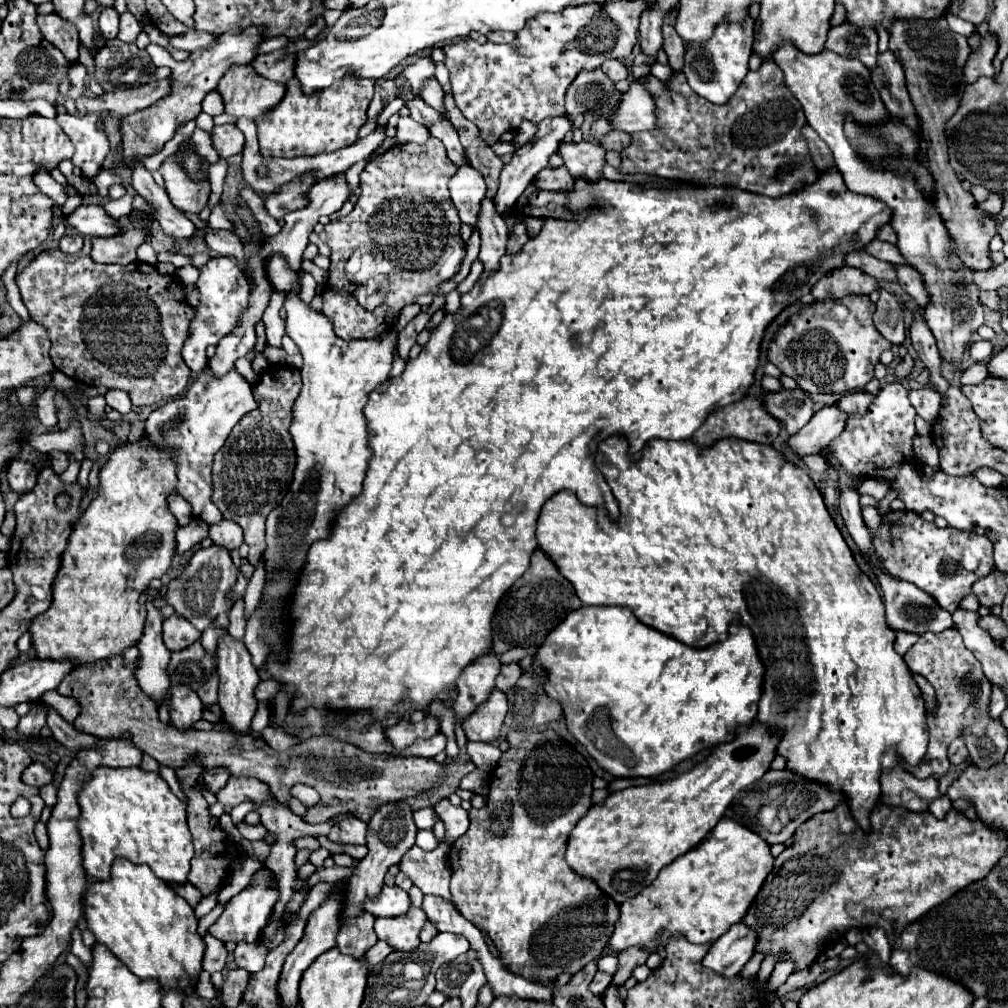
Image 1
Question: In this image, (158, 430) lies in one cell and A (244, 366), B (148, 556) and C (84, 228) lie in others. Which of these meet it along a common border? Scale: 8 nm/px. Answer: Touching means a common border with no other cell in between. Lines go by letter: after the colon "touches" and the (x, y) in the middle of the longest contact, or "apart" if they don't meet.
A: touches (242, 376)
B: touches (169, 458)
C: apart

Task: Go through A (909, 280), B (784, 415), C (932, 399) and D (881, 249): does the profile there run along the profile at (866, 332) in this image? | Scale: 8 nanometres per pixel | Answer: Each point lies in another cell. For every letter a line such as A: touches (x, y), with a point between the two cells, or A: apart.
A: apart
B: touches (804, 390)
C: apart
D: apart

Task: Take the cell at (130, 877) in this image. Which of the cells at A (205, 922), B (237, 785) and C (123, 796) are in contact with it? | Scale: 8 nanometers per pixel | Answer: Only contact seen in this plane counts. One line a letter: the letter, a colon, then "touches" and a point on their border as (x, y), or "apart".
A: touches (197, 930)
B: apart
C: touches (137, 865)

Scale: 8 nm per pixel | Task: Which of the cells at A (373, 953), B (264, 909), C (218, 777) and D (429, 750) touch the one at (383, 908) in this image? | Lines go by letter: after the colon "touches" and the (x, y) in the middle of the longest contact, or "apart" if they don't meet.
A: apart
B: apart
C: apart
D: apart

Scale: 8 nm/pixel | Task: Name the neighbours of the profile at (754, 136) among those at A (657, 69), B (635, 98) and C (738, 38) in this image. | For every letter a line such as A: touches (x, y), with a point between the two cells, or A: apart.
A: touches (661, 81)
B: touches (654, 109)
C: touches (707, 99)

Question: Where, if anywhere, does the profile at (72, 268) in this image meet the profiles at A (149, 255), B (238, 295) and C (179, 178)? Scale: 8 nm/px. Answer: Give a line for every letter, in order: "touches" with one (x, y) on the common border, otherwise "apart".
A: touches (146, 262)
B: touches (184, 342)
C: apart

